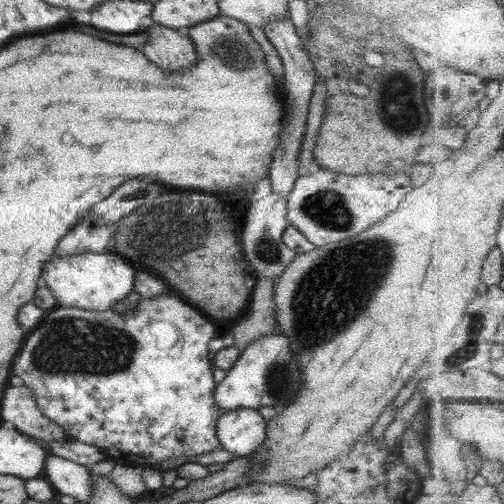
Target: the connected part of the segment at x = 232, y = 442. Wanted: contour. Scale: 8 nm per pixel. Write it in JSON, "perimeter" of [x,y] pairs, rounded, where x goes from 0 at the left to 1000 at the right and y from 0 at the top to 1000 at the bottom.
{"perimeter":[[[468,810],[450,817],[438,817],[427,839],[427,869],[435,875],[435,887],[458,899],[466,911],[498,903],[518,887],[526,869],[524,829],[498,810]]]}

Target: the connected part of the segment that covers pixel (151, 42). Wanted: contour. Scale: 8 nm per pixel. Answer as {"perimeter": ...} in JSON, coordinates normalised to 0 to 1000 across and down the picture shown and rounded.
{"perimeter":[[[313,48],[284,62],[296,71],[284,91],[288,115],[296,115],[296,123],[304,123],[312,135],[327,143],[347,143],[347,139],[379,135],[391,127],[387,91],[369,73],[367,62],[327,56]]]}

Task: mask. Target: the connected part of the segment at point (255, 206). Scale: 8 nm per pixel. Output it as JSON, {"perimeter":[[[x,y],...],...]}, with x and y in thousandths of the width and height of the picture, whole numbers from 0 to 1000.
{"perimeter":[[[534,383],[522,393],[498,401],[488,415],[488,435],[478,460],[478,492],[490,520],[504,536],[530,552],[550,552],[562,534],[587,510],[587,500],[558,480],[560,460],[571,446],[567,435],[567,389]]]}

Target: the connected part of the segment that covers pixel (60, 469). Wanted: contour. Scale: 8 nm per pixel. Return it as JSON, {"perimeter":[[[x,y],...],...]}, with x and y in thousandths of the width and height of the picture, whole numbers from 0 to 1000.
{"perimeter":[[[95,903],[85,917],[81,948],[93,954],[113,982],[145,984],[157,998],[171,998],[179,982],[179,942],[173,927]]]}

